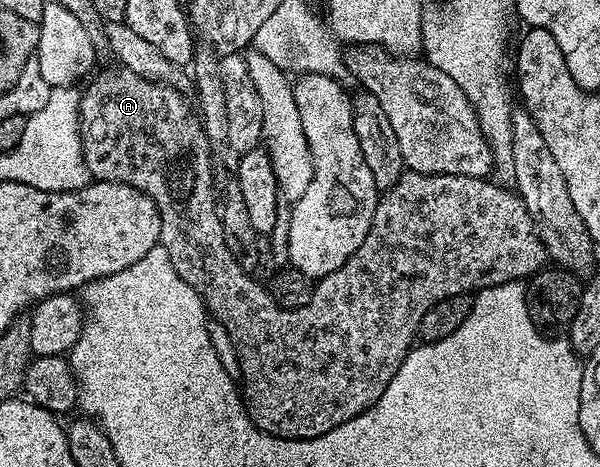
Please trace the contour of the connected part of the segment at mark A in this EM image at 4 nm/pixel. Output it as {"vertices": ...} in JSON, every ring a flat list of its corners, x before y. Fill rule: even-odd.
{"vertices":[[121,66,113,67,107,72,100,73,98,77,95,75,85,85,85,87,87,86,86,92,84,88,78,102,78,133,82,139,82,158,86,163,86,169,94,180,131,184,152,200,160,214,160,246,164,250,168,250,168,258,172,262,172,266,176,266,176,274,180,274,180,278,184,278,184,282,188,282,188,286,192,286,192,290,196,290,196,294,200,294,207,313,213,319,218,320,220,325,227,330,229,337,232,338,236,357,239,359,240,395,245,403,246,412,252,423,261,432,268,433,269,436,279,436,285,440,316,438,320,434,328,434,328,430,336,430,336,426,356,418,361,412,368,411,378,401,380,394,384,394,384,390,388,390,388,382,392,382,396,370,400,370,404,358,410,353,410,349,415,343,420,318,424,318,424,314,428,314,428,310,433,304,449,296,477,294,484,288,507,284,509,280,525,281,534,273,547,267,546,248,542,245,538,229,534,227,534,220,528,214,522,199,518,197,517,191,511,190,509,187,507,187,508,189,501,188,500,185,493,184,493,179,490,178,468,178,456,174,433,176,406,170,396,182,396,186,392,186,379,195,376,214,372,214,372,226,368,230,364,242,360,242,360,250,356,250,356,254,352,254,352,258,348,258,348,262,344,262,344,266,340,266,340,270,332,270,332,274,321,277,314,284,312,298,308,298,308,302,304,306,281,308,270,297,269,291,263,285,261,288,250,277,251,273,239,264,237,258,232,254,232,250,228,250,228,246,224,246,224,226,219,205,216,203,216,196,214,200,214,174,210,170,212,146,196,117,195,109,193,107,190,109,186,105,185,98,176,89,169,88,171,86,169,83,140,78,140,74,132,74,132,70]]}

